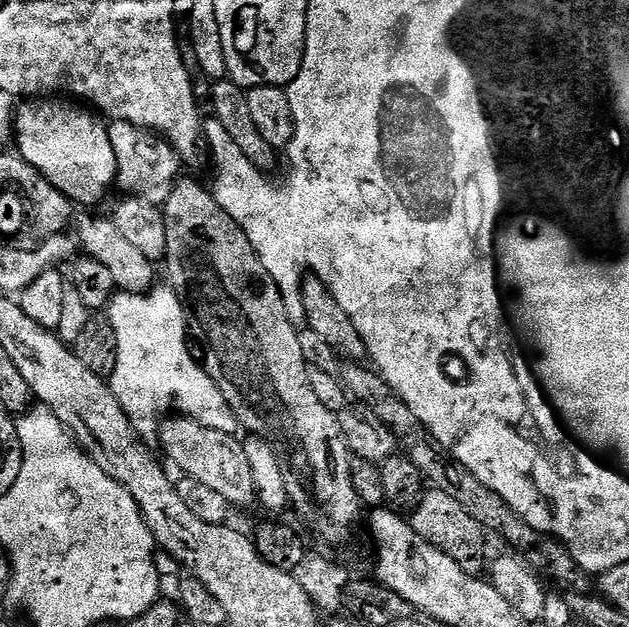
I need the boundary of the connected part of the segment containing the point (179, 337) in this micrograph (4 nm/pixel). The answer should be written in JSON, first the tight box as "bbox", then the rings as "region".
{"bbox":[108,286,239,434],"region":[[[155,286],[145,294],[119,291],[108,305],[108,315],[118,343],[118,361],[112,377],[115,398],[130,404],[130,400],[146,400],[150,392],[158,392],[158,400],[170,396],[170,407],[179,416],[188,416],[212,430],[231,434],[239,431],[238,420],[224,394],[205,367],[194,361],[186,345],[188,312],[173,288]]]}

